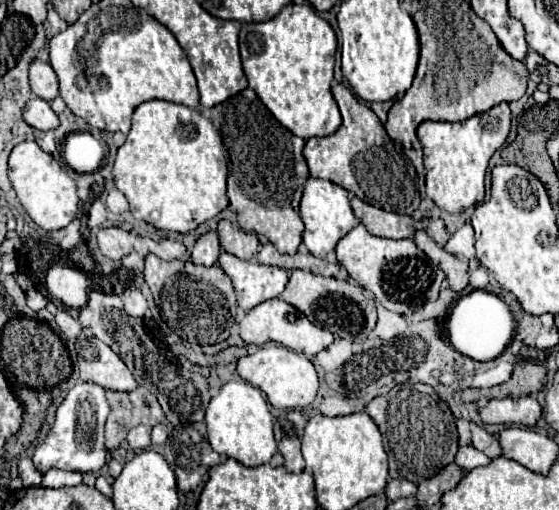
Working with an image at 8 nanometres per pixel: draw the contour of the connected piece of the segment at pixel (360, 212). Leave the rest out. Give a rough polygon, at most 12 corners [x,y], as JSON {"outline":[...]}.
{"outline":[[353,197],[355,217],[371,235],[403,239],[403,215]]}

